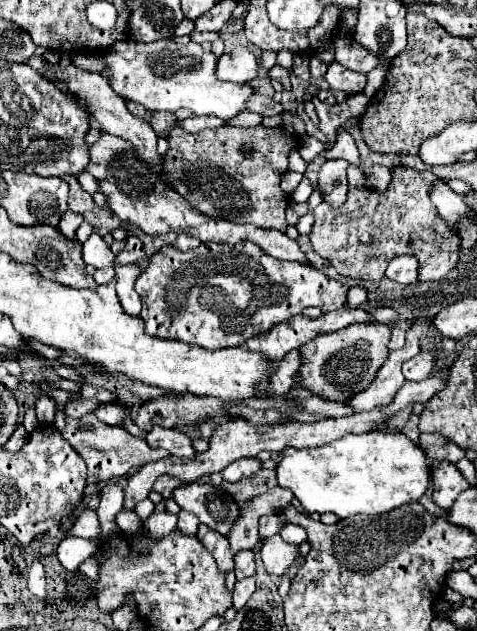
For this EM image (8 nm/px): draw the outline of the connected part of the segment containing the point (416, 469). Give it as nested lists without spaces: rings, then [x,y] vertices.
[[[380,429],[360,433],[360,435],[346,435],[342,439],[336,439],[328,445],[316,447],[316,449],[294,449],[288,447],[282,453],[282,459],[278,463],[278,485],[288,487],[296,499],[302,503],[302,507],[308,513],[336,513],[340,519],[346,519],[356,513],[366,515],[380,515],[388,513],[396,507],[402,507],[406,503],[418,501],[428,485],[432,483],[428,457],[422,445],[408,439],[404,433],[384,433]]]

